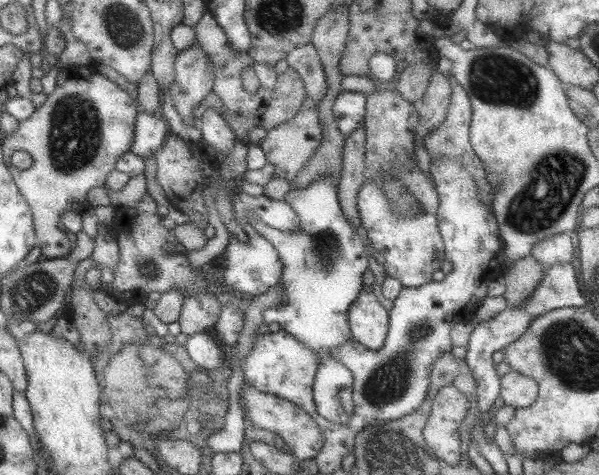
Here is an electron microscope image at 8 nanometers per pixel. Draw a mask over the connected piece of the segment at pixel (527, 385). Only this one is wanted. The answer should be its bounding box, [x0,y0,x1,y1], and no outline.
[499,368,538,409]

